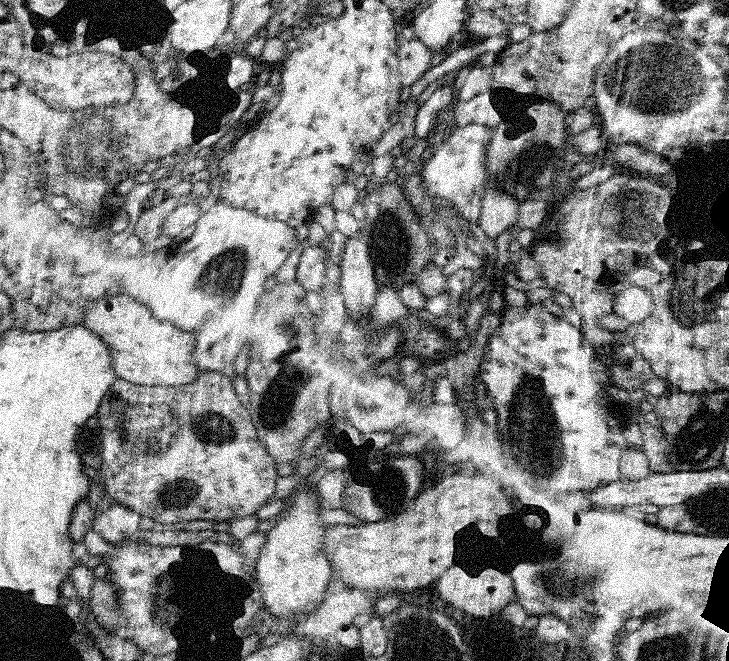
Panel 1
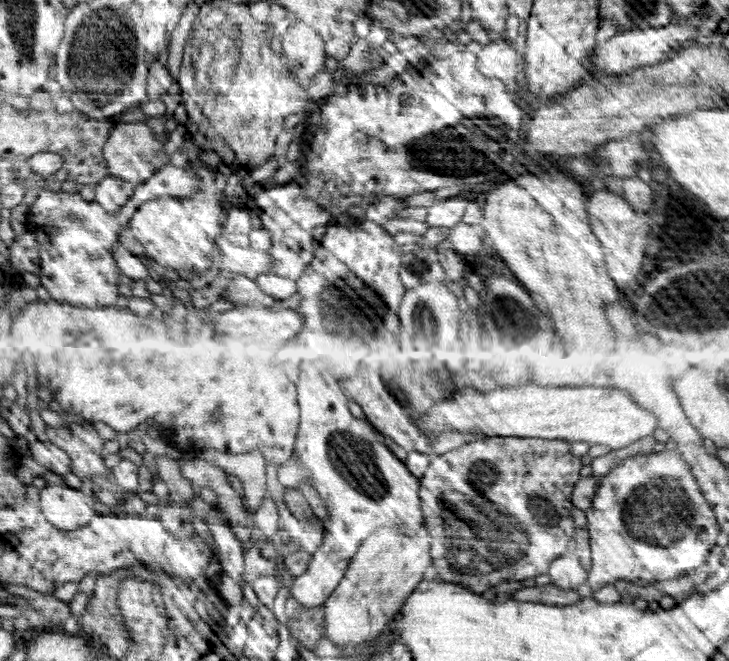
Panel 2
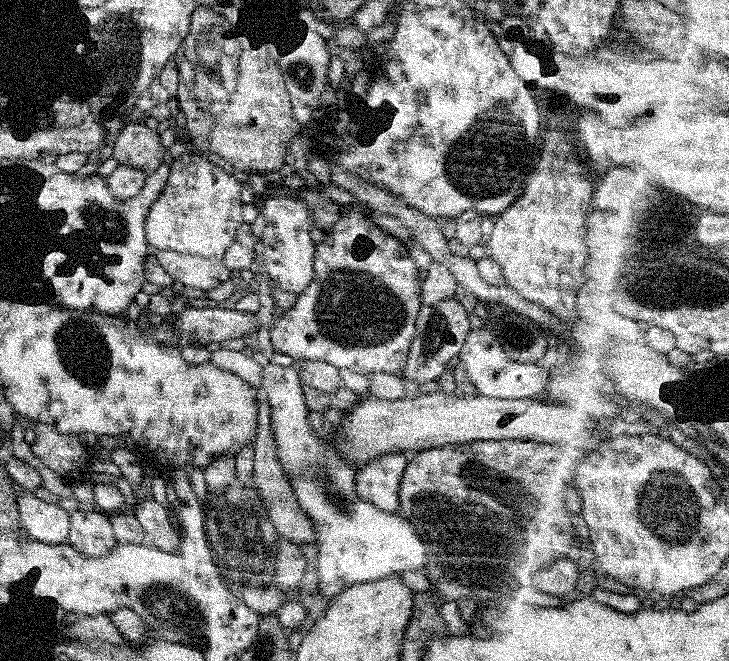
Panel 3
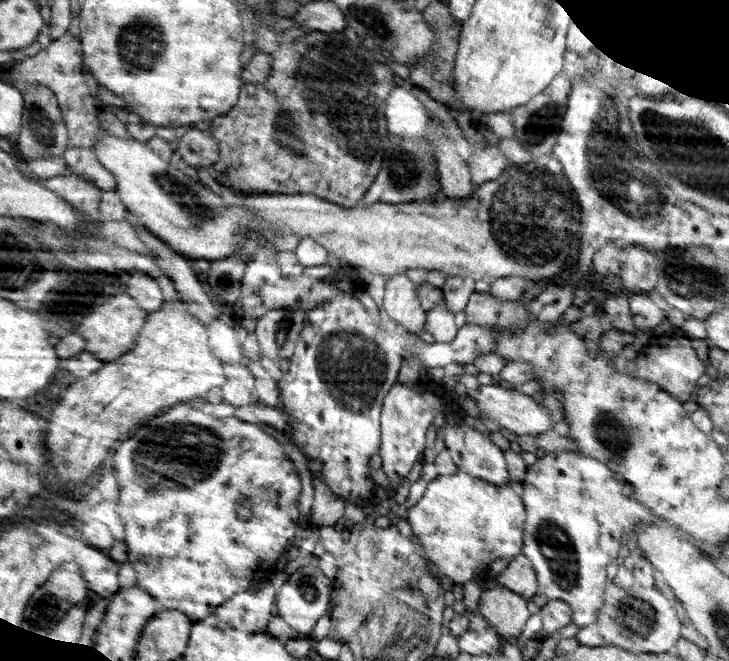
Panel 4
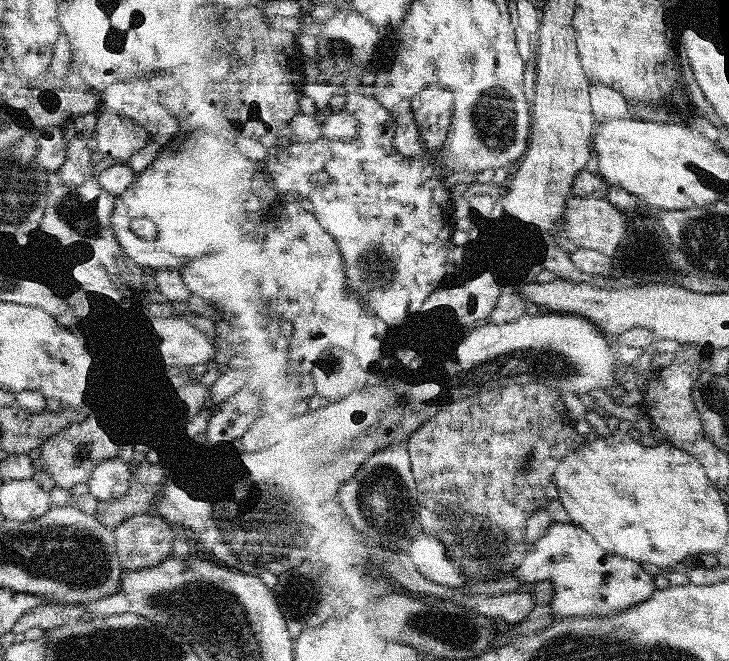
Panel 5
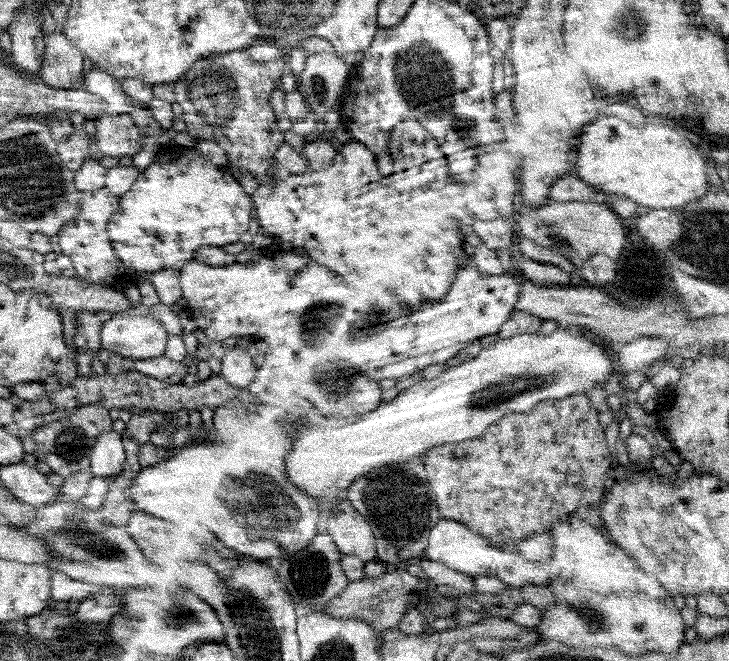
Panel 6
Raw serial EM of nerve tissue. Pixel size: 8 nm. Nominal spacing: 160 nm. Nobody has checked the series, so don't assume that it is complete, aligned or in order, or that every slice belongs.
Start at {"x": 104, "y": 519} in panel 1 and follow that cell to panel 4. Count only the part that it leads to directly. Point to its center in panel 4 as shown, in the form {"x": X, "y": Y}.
{"x": 321, "y": 14}

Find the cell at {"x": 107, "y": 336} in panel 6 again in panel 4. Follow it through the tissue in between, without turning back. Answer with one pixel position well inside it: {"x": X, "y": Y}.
{"x": 518, "y": 412}

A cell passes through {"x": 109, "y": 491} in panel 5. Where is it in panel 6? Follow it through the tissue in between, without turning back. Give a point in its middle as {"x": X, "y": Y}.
{"x": 109, "y": 456}

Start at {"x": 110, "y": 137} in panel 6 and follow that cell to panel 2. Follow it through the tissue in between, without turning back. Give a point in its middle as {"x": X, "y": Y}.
{"x": 133, "y": 154}

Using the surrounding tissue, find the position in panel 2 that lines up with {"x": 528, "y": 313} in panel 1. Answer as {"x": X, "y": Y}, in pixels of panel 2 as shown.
{"x": 306, "y": 158}

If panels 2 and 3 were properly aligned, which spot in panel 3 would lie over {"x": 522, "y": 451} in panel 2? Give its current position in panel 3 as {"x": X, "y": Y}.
{"x": 500, "y": 454}

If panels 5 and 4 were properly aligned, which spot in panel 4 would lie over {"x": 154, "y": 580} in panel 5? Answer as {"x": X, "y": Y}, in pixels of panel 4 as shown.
{"x": 635, "y": 210}

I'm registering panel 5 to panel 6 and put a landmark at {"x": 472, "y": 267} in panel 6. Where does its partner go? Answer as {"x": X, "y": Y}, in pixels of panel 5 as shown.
{"x": 454, "y": 259}

